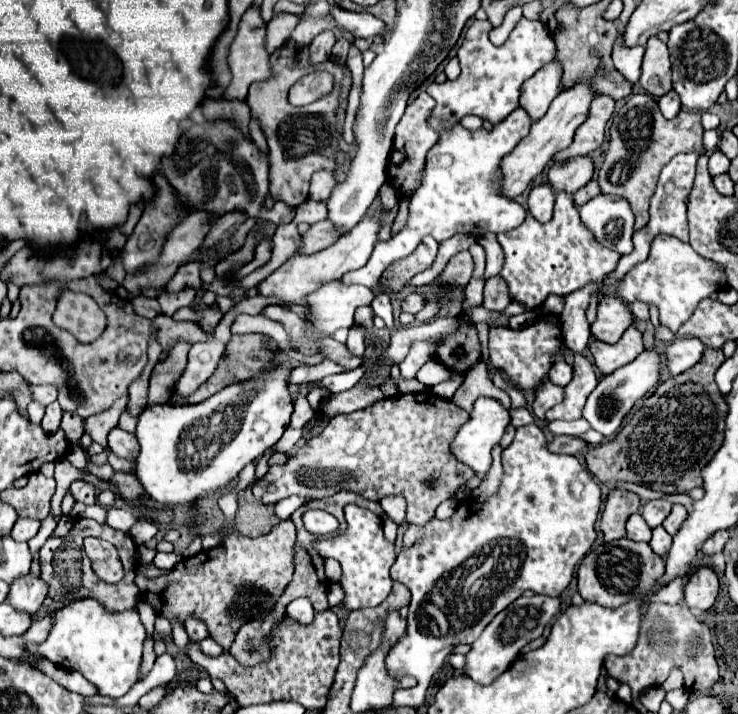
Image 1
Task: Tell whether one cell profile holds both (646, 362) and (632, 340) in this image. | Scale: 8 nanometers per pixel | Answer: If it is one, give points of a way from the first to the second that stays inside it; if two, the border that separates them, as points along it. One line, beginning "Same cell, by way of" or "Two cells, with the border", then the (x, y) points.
Two cells, with the border (605, 375), (611, 374), (618, 370), (618, 368), (635, 360), (647, 345)

